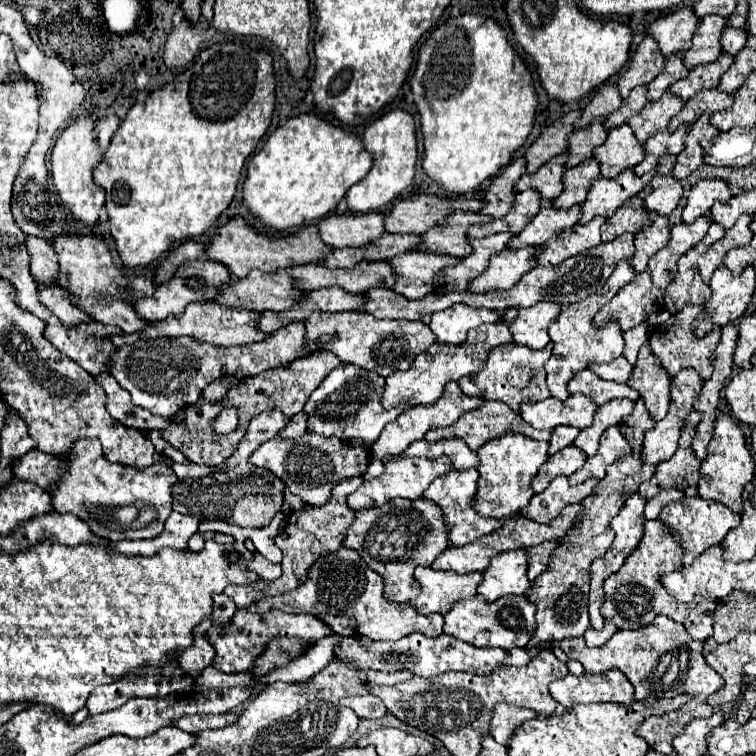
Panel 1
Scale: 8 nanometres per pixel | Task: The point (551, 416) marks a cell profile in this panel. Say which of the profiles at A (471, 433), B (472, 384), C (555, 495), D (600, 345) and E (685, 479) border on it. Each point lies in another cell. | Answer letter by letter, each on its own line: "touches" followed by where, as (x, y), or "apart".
A: touches (531, 425)
B: touches (532, 402)
C: apart
D: touches (560, 399)
E: apart

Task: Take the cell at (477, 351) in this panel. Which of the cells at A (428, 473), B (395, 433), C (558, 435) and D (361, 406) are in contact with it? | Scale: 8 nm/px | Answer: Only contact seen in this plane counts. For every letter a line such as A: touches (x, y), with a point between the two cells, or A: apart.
A: apart
B: touches (437, 399)
C: apart
D: touches (393, 407)

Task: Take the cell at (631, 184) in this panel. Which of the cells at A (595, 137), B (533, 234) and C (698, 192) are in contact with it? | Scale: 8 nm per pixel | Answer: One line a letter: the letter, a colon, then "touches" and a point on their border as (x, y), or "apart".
A: apart
B: touches (580, 213)
C: apart

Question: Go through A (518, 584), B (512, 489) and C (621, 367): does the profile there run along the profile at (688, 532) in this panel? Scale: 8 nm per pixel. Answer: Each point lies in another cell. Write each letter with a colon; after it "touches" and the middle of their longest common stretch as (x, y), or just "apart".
A: apart
B: apart
C: apart

